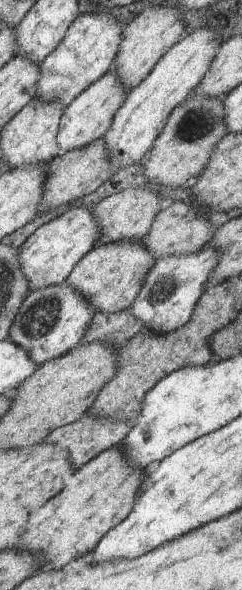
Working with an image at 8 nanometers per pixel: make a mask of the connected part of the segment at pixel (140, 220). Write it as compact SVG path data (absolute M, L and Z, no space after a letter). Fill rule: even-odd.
M130 187L106 197L93 210L101 232L101 238L97 244L103 245L114 241L141 242L165 204L166 199L150 190L149 187Z

